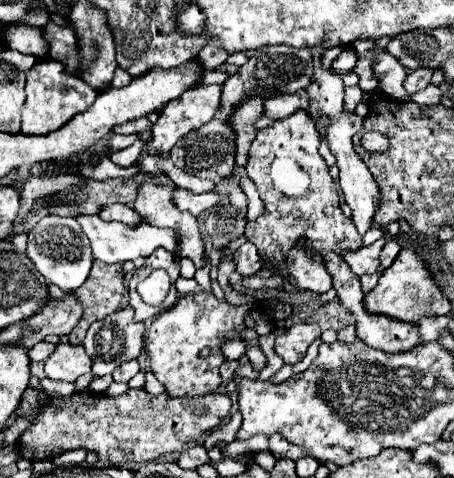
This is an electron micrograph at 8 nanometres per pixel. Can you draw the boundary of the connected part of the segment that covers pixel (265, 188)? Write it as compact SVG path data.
M295 112L285 120L275 120L273 126L259 130L255 142L249 150L247 176L257 186L257 192L263 200L263 214L249 222L245 238L253 242L259 254L267 260L283 262L287 252L303 242L309 256L321 256L325 268L333 276L333 286L337 290L339 302L353 314L359 340L371 348L383 352L405 352L421 344L415 324L403 320L391 320L389 316L371 314L363 306L363 292L359 278L347 268L343 252L353 252L363 246L361 236L355 230L355 224L341 212L339 194L329 168L321 158L319 150L321 136L313 120L305 112Z

